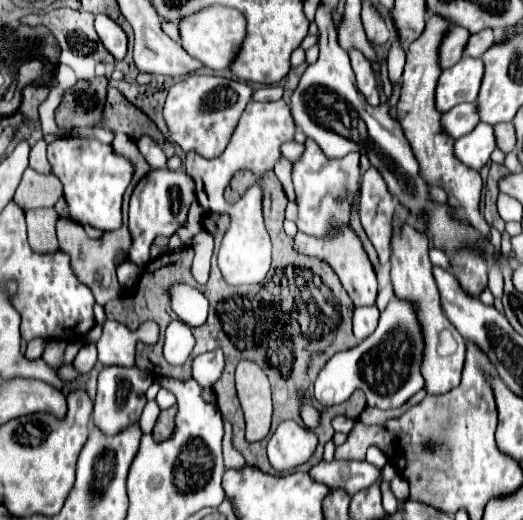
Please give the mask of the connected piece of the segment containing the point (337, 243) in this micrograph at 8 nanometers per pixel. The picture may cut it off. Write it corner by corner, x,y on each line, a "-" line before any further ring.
340,227
334,237
324,243
324,241
316,241
316,237
310,237
310,235
304,235
304,233
296,233
294,251
302,253
302,255
308,255
308,257
318,257
324,263
328,263
334,269
334,273
340,277
340,283
348,291
354,307
370,307
370,305
374,305
376,293
378,293
376,291
378,289
378,281
376,281
374,267
372,267
372,263
370,263
370,259
366,255
358,235
350,227

